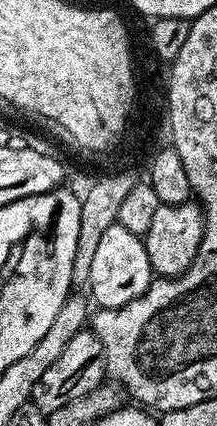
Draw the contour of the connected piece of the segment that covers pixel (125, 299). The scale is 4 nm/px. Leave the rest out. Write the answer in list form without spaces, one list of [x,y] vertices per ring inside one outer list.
[[[122,225],[107,227],[107,232],[101,236],[91,263],[87,293],[92,304],[102,309],[118,309],[131,303],[131,299],[142,297],[154,280],[155,274],[147,259],[144,240],[131,235],[131,231],[127,231],[127,227]]]

